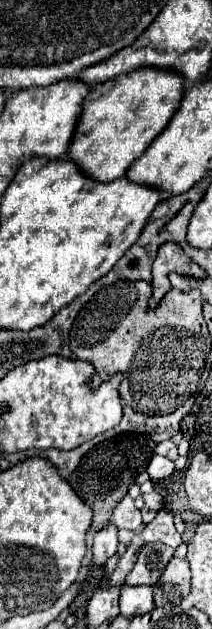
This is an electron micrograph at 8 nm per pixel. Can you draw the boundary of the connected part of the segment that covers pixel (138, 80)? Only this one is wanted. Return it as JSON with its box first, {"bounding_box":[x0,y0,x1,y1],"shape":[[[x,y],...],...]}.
{"bounding_box":[68,67,184,181],"shape":[[[140,67],[132,69],[132,73],[128,71],[124,75],[118,75],[116,79],[98,83],[84,101],[84,111],[76,135],[72,139],[72,145],[68,149],[68,155],[82,167],[84,173],[88,173],[98,181],[124,177],[126,171],[132,167],[132,163],[144,153],[144,149],[148,149],[148,145],[168,127],[172,115],[180,107],[182,95],[184,95],[184,77],[174,69]]]}

